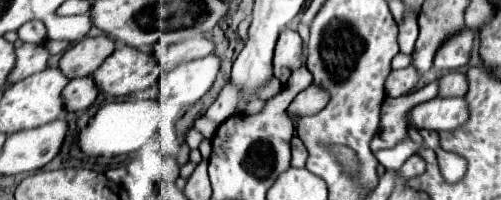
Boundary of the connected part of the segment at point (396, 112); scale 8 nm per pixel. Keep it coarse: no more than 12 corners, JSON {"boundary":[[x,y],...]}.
{"boundary":[[438,82],[400,98],[386,98],[372,150],[406,138],[408,114],[438,94]]}

